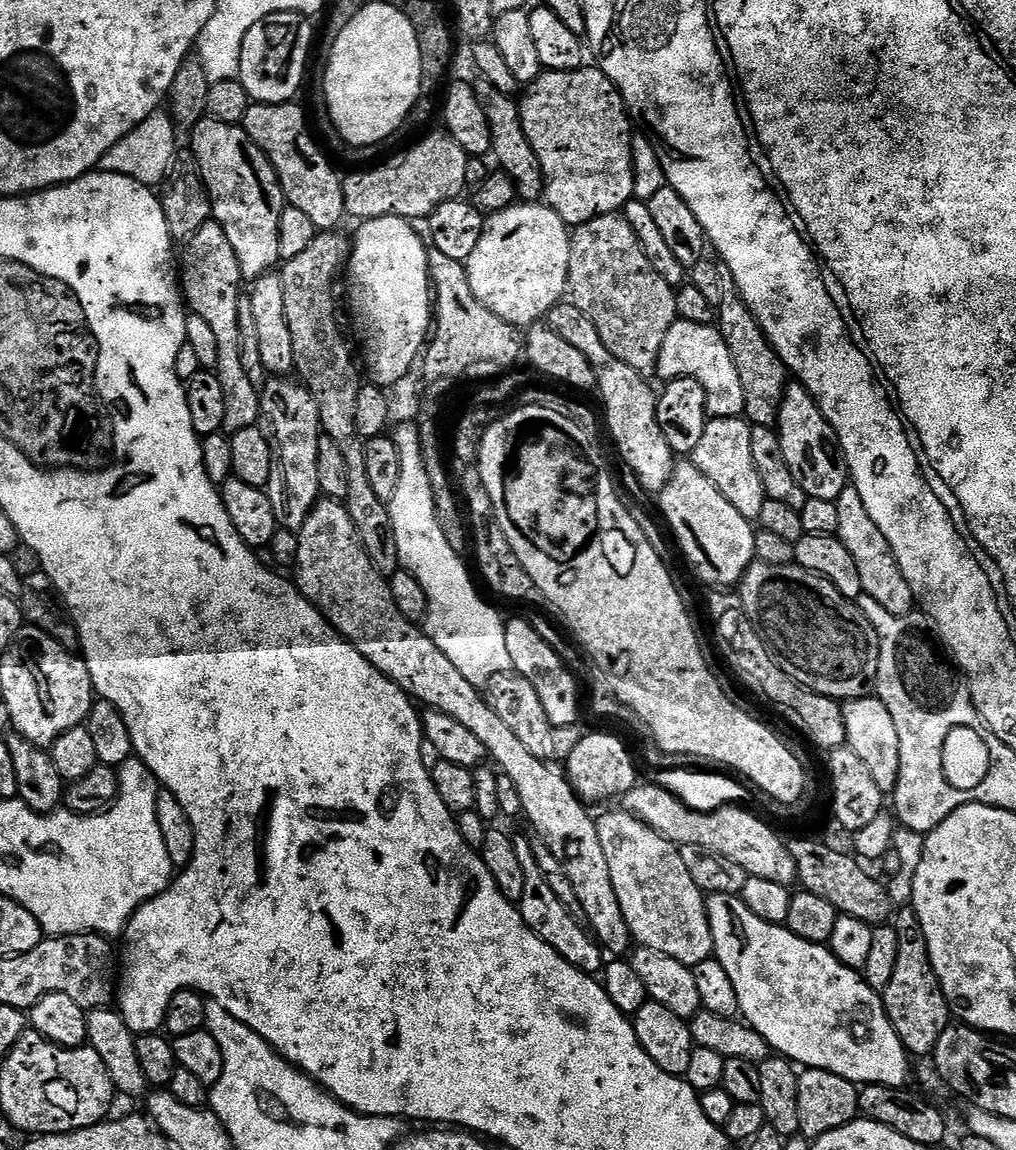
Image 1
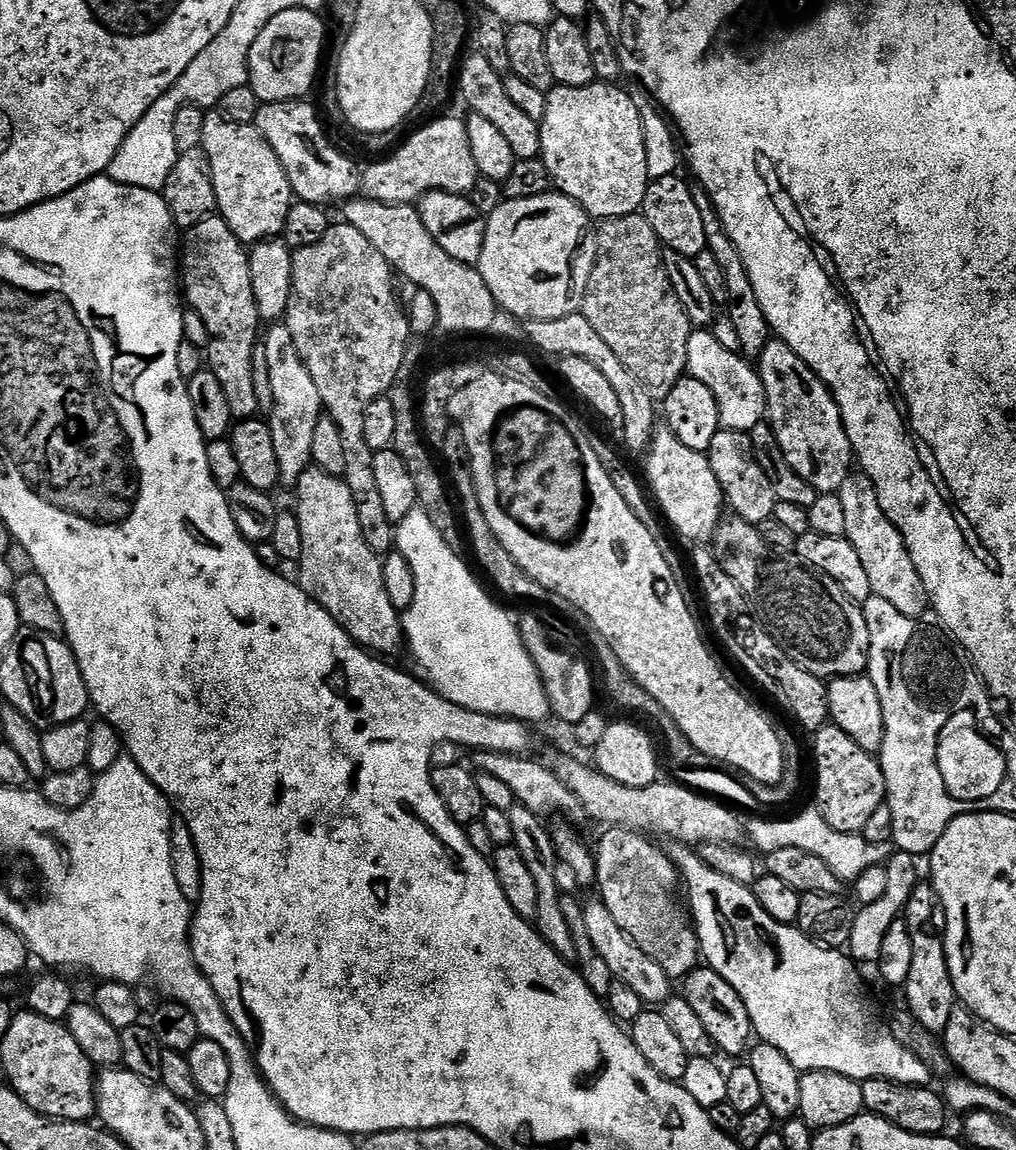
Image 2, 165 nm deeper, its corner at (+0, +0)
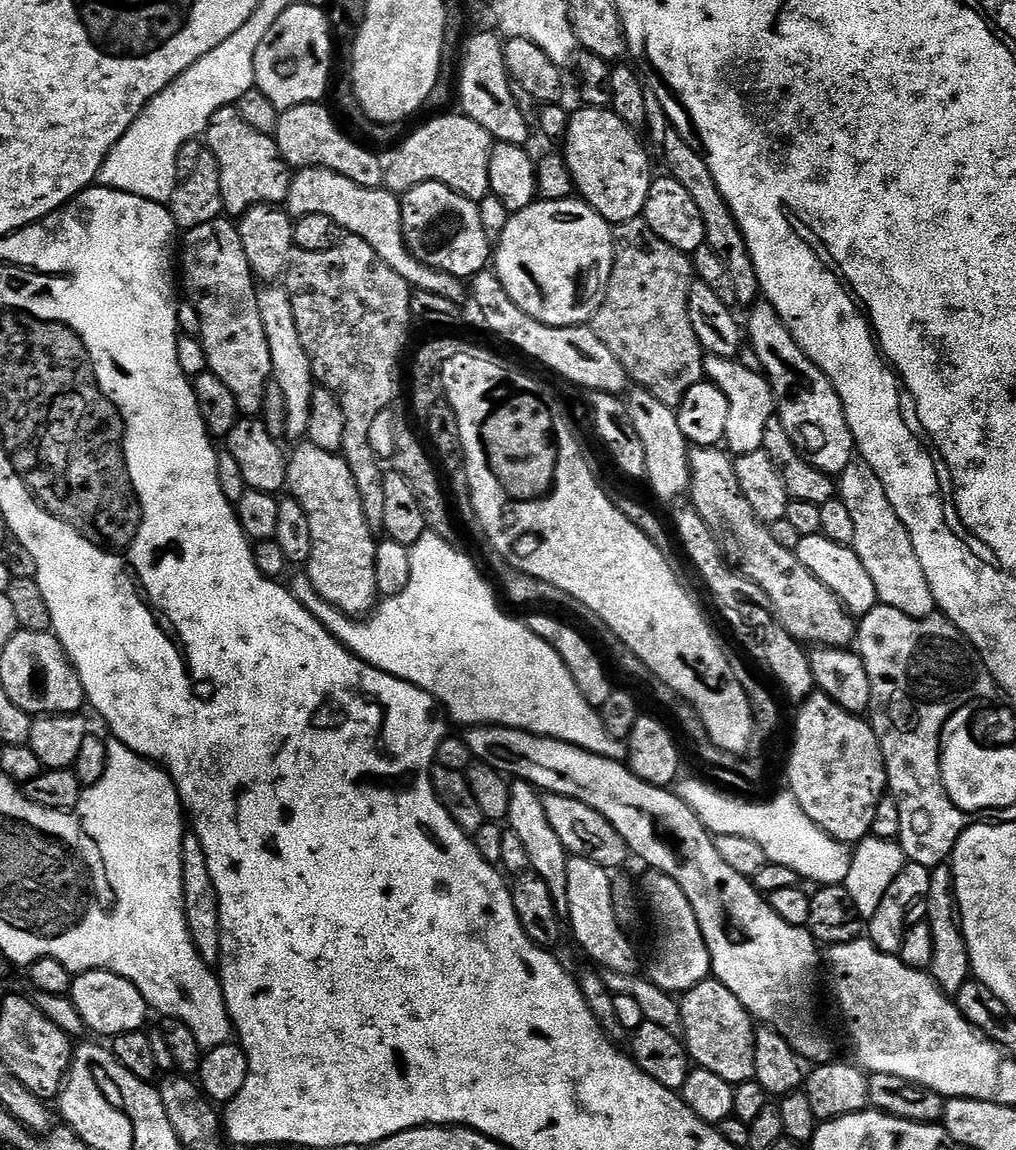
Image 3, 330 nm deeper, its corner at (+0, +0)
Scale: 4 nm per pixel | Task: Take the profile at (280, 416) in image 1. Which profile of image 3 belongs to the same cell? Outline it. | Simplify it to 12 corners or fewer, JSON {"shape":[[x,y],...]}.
{"shape":[[258,291],[272,380],[286,397],[286,428],[304,438],[314,377],[298,338],[292,296]]}

